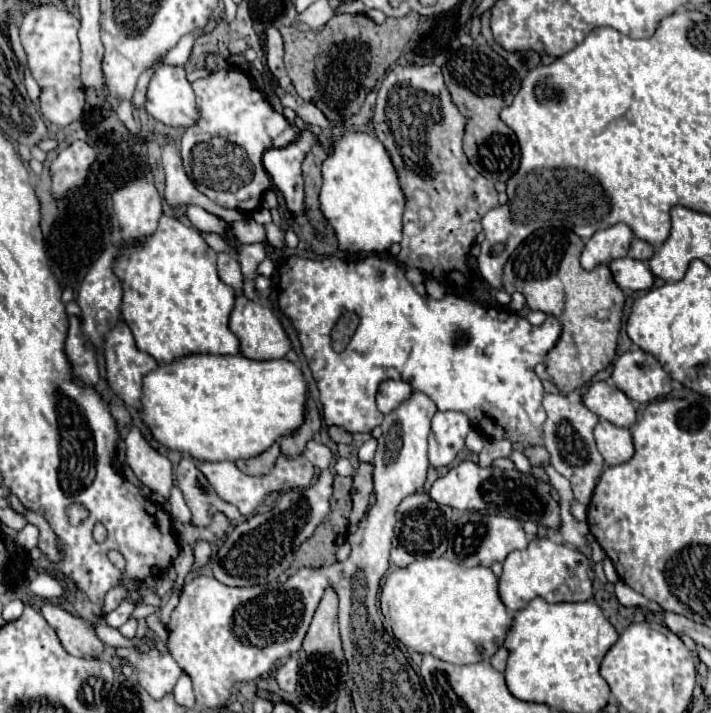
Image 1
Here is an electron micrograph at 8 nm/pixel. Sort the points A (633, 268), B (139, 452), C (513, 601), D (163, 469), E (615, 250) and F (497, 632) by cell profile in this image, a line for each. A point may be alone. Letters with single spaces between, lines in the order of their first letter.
A
B D
C
E
F

